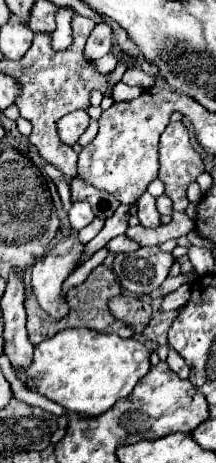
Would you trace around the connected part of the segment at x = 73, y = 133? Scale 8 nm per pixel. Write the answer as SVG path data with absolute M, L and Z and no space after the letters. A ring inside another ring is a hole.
M76 110L72 114L66 114L60 122L58 122L58 136L64 144L74 146L80 138L80 134L88 128L90 116L84 110Z

